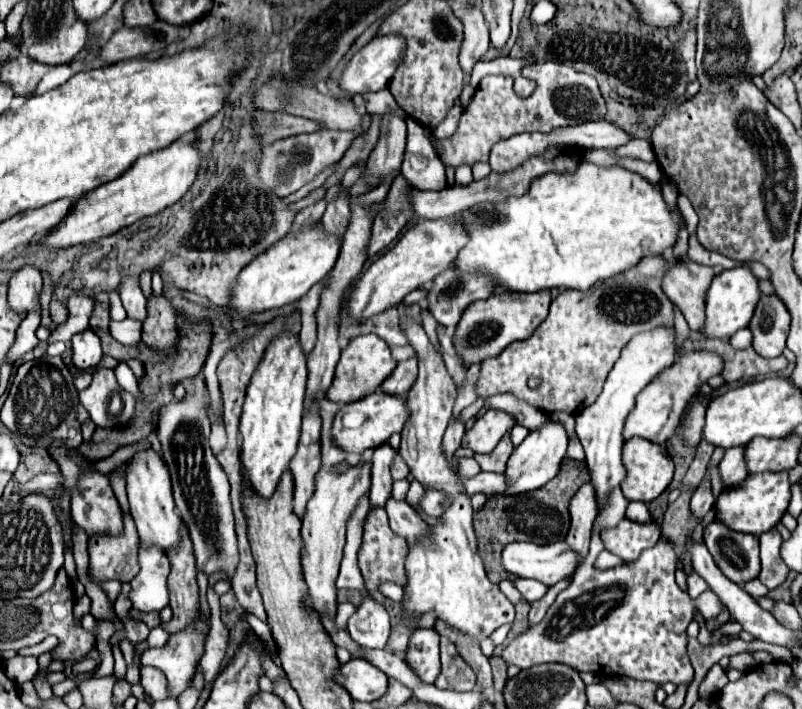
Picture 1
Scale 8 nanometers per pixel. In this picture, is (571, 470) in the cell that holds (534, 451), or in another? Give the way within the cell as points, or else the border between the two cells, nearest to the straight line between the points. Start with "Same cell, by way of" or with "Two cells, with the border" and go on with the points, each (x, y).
Two cells, with the border (500, 495), (503, 497), (517, 496), (518, 494), (533, 492), (542, 488), (542, 486), (547, 486), (548, 482), (560, 473), (562, 462), (567, 456)

